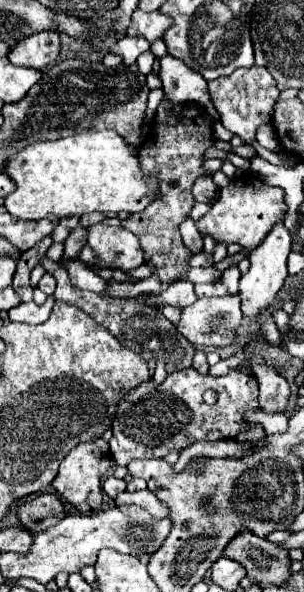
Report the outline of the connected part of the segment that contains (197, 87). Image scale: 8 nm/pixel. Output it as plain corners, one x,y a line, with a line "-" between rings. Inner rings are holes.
165,55
161,57
159,77
161,81
167,81
167,99
173,105
187,101
201,103
215,121
220,121
219,113
211,105
211,97
207,97
207,81
199,77
199,73
187,69
179,59

